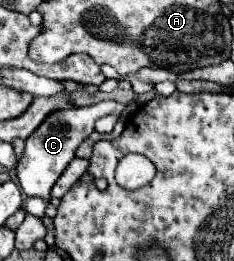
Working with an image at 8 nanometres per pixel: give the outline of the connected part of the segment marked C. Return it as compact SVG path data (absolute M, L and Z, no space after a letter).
M99 102L93 106L71 108L71 110L53 112L51 116L47 116L47 120L25 140L25 152L17 166L17 180L19 180L23 194L51 202L53 184L59 180L59 176L69 166L69 162L75 158L77 146L93 132L95 120L101 116L107 116L107 114L121 114L121 112L133 114L135 110L131 110L131 108L127 108L127 104L119 104L119 102Z

